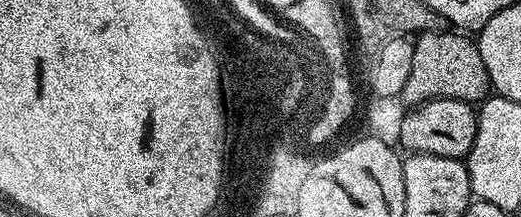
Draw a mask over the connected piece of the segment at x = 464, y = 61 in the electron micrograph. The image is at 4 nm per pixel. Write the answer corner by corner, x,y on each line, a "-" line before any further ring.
458,31
433,32
423,33
414,41
412,71
408,71
408,83
404,83
400,94
400,101
406,107
434,101
437,97
478,103
491,92
490,76
484,67
484,59
480,59
477,44
466,37
469,36

